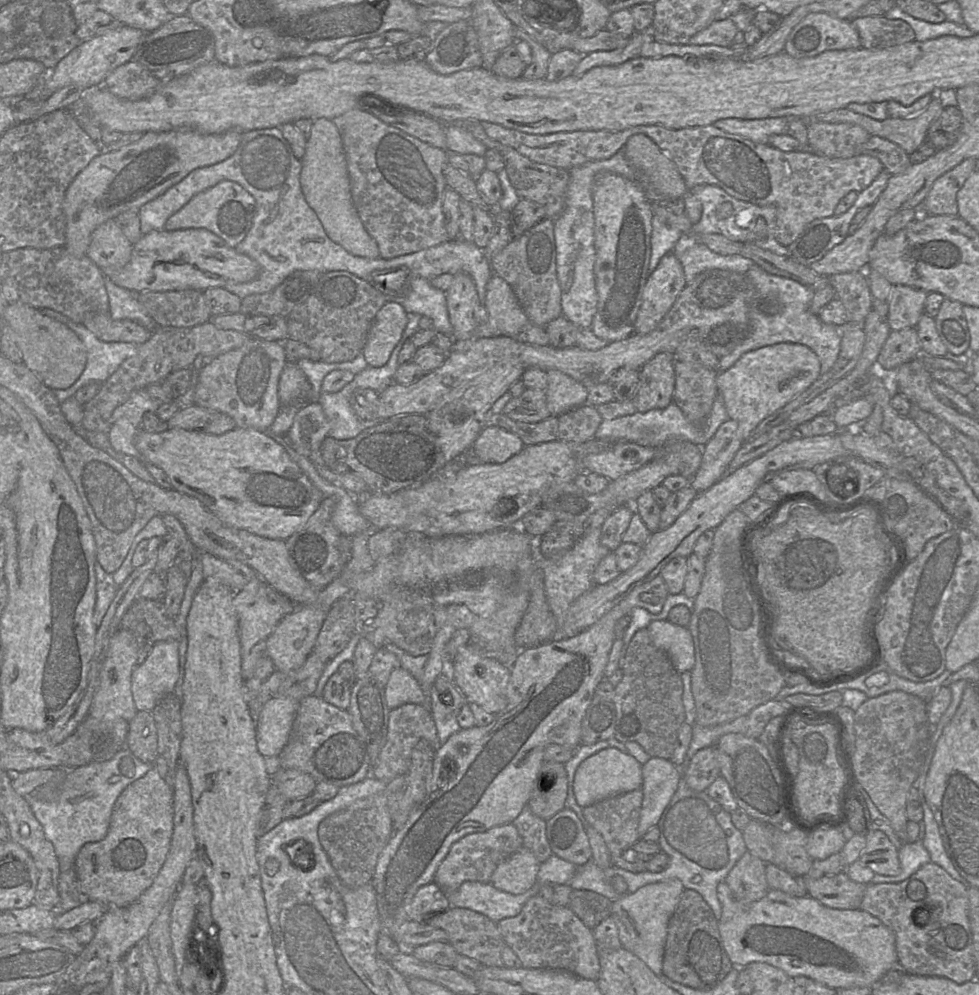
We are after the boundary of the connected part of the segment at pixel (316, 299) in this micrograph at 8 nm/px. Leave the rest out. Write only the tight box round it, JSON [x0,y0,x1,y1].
[287,272,389,363]

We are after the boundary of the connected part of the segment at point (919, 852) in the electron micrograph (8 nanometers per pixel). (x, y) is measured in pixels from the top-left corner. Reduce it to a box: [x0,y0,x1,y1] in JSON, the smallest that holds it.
[871,841,931,883]

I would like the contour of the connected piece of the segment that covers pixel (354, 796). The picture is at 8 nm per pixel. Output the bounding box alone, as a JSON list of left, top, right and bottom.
[319,775,385,815]

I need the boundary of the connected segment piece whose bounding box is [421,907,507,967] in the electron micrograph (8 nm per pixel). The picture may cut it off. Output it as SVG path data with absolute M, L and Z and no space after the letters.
M449 907L443 913L429 913L421 923L444 930L448 935L448 942L458 954L477 960L482 966L504 966L501 950L507 945L497 923L487 916L466 908Z

